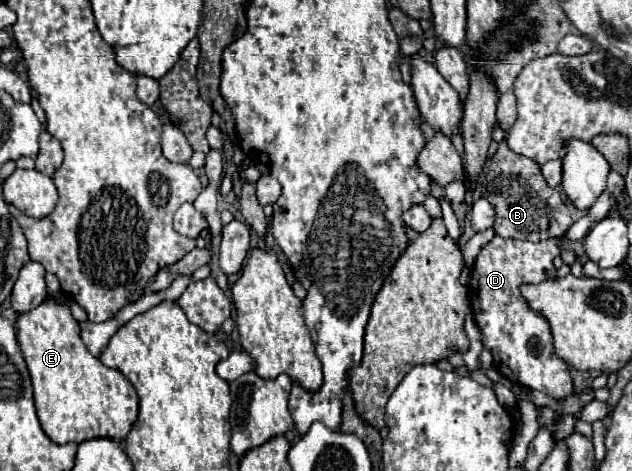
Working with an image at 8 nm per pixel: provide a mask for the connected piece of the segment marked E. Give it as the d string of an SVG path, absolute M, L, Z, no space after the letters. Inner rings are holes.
M43 300L35 310L17 316L17 332L31 374L35 408L43 432L61 446L93 438L125 442L139 414L139 396L119 370L103 366L85 348L79 338L79 324L69 308L53 300Z

